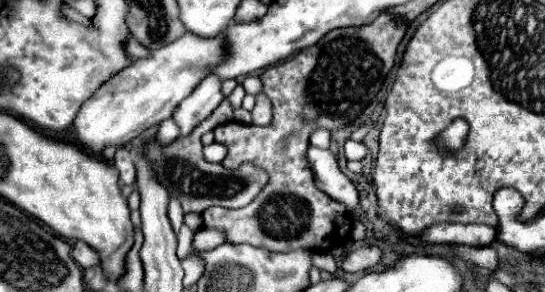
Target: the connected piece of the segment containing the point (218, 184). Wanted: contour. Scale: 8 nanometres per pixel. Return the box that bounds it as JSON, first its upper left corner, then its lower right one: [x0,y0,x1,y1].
[146,97,268,213]

